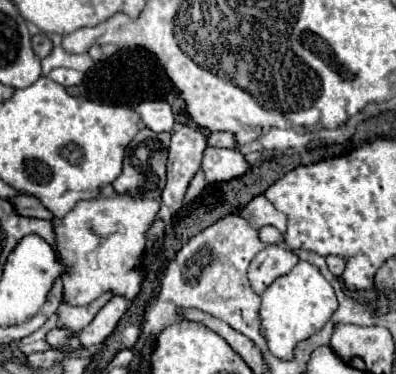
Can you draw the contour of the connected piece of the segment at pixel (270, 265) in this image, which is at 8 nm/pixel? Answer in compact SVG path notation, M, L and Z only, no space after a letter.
M259 252L247 270L251 288L255 294L263 294L263 290L275 282L275 278L285 276L297 264L297 256L291 252L279 252L275 258L267 258L267 252Z

